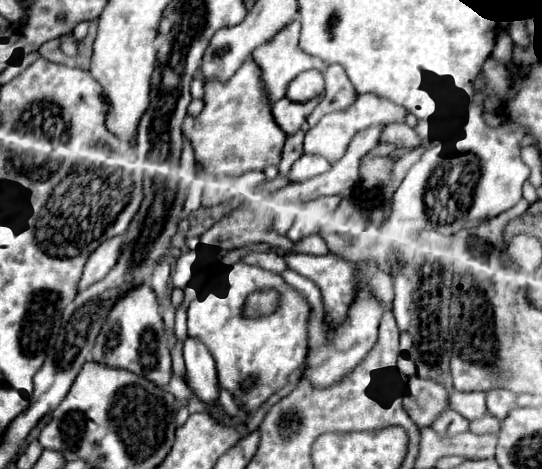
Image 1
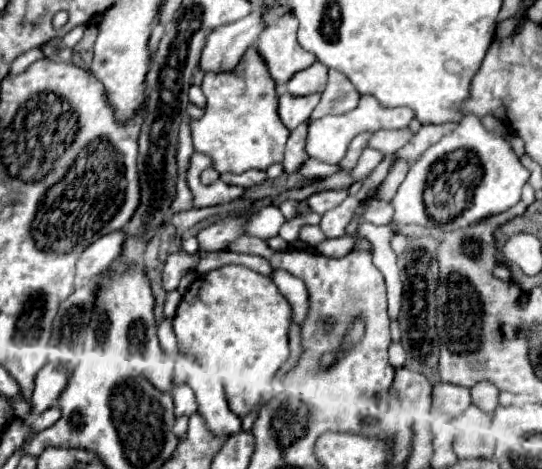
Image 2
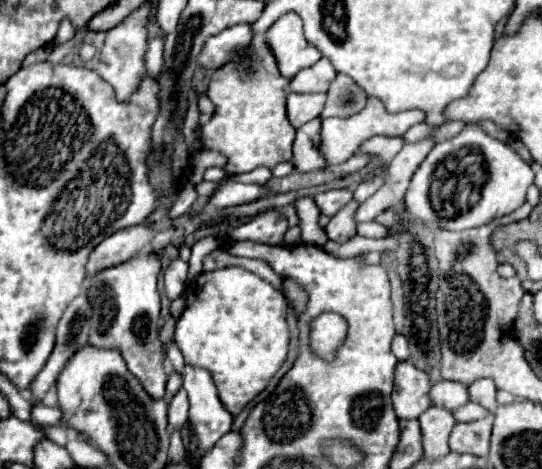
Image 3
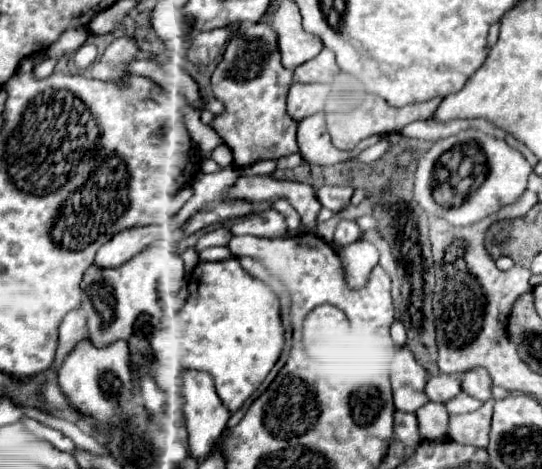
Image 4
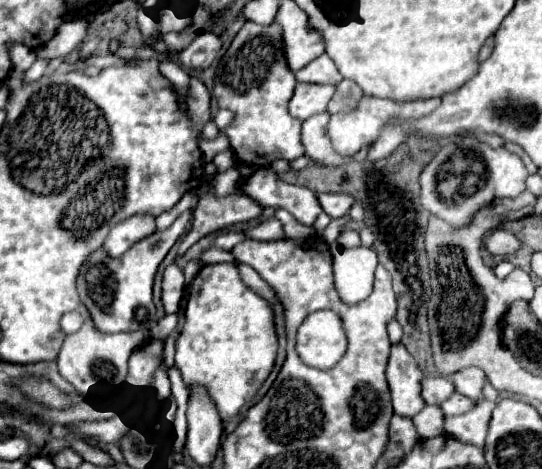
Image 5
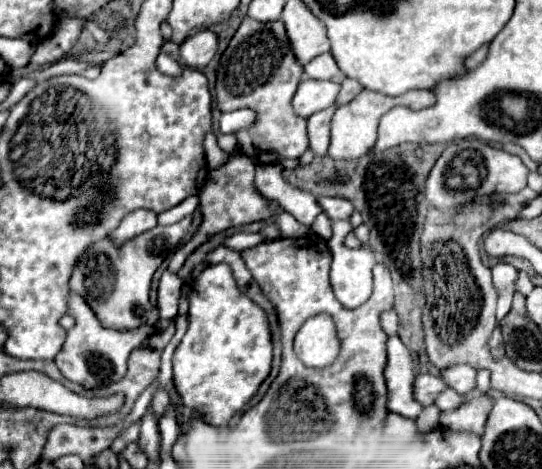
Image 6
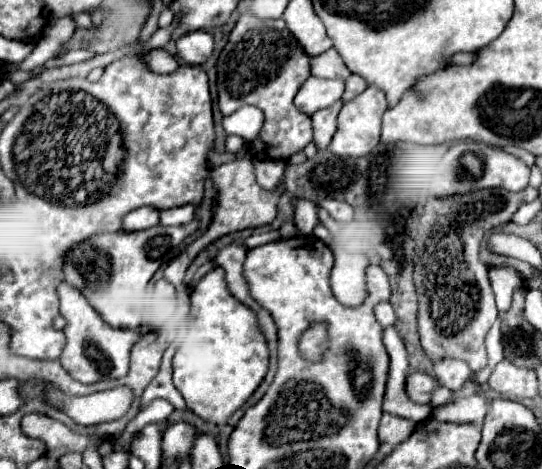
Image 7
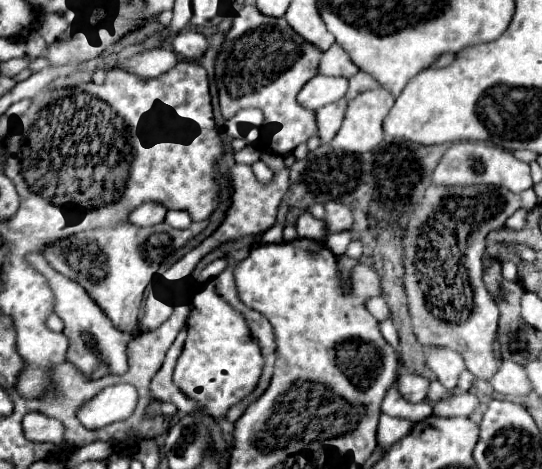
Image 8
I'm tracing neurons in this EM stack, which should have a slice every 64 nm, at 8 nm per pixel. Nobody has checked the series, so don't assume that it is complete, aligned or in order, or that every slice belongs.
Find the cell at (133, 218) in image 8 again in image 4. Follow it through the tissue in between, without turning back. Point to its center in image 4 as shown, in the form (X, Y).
(125, 245)

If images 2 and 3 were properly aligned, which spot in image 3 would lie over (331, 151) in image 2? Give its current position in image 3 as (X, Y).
(336, 152)

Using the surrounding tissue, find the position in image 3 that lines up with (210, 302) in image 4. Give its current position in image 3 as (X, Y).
(210, 307)

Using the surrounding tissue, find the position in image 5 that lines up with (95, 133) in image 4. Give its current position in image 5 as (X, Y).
(95, 128)

